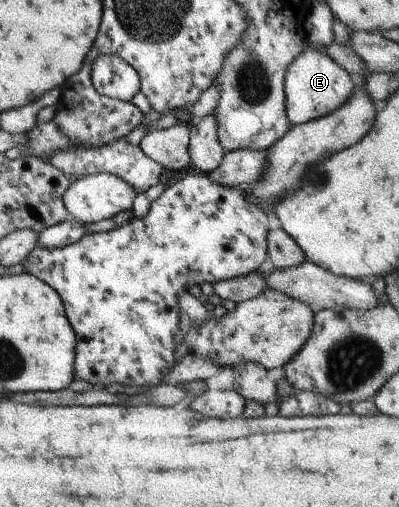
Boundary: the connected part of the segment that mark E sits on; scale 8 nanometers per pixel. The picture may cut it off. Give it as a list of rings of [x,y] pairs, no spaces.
[[[305,48],[287,66],[284,73],[284,102],[290,125],[302,124],[335,111],[356,89],[351,77],[327,54]]]

